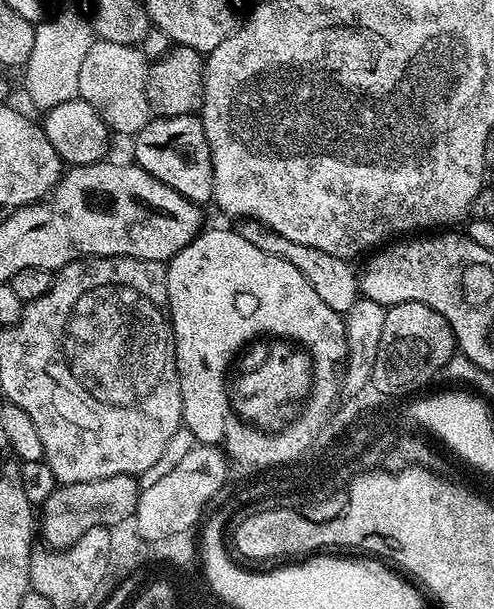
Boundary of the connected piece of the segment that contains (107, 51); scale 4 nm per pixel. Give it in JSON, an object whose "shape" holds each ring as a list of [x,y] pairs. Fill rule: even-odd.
{"shape":[[[94,39],[89,45],[87,55],[83,58],[83,66],[79,66],[78,97],[91,106],[95,106],[95,114],[103,118],[110,133],[126,138],[137,135],[151,119],[147,102],[147,74],[149,64],[140,47],[132,43],[120,44]]]}

